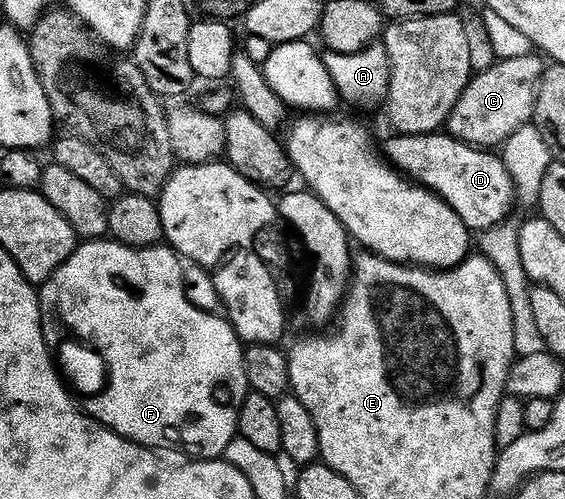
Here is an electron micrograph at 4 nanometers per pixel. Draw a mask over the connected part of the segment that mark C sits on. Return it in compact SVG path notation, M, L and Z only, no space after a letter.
M529 54L518 58L497 59L488 68L477 71L450 110L446 121L448 135L485 150L503 145L510 134L514 134L514 130L531 121L536 85L540 83L540 74L545 67L545 61L539 55Z

